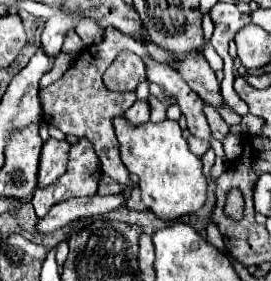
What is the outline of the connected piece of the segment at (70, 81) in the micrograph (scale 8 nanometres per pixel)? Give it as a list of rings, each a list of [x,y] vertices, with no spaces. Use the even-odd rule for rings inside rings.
[[[109,28],[109,36],[105,36],[97,46],[87,46],[79,54],[79,58],[71,64],[71,68],[55,84],[39,90],[39,100],[41,100],[41,110],[43,110],[43,122],[57,126],[67,136],[75,136],[75,138],[85,136],[95,146],[95,152],[101,158],[103,174],[107,174],[115,182],[119,182],[123,186],[121,196],[129,200],[133,182],[129,178],[129,170],[123,166],[123,162],[119,158],[119,142],[115,138],[111,118],[127,112],[135,104],[137,98],[135,98],[135,92],[129,92],[129,94],[111,92],[105,88],[105,84],[101,80],[103,72],[111,66],[111,62],[117,58],[117,54],[125,52],[125,50],[141,56],[145,60],[145,64],[155,64],[155,66],[161,64],[161,62],[153,60],[153,56],[147,52],[147,48],[141,42],[129,38],[127,34],[123,34],[117,28]]]

